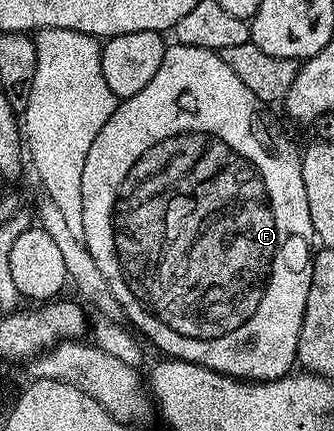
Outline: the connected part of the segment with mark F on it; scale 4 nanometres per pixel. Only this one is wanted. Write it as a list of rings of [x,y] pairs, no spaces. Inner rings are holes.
[[[178,43],[168,44],[165,55],[161,59],[161,67],[157,67],[157,75],[153,75],[153,79],[149,79],[149,83],[145,83],[145,87],[141,87],[141,91],[137,91],[137,95],[124,97],[116,104],[113,115],[109,115],[109,123],[105,123],[105,127],[101,127],[101,131],[97,131],[97,139],[93,139],[93,147],[89,147],[89,159],[85,159],[85,171],[81,171],[82,241],[87,245],[89,254],[93,255],[93,259],[97,263],[97,271],[101,271],[101,275],[105,275],[105,283],[109,283],[109,291],[113,291],[124,318],[128,322],[131,320],[132,323],[130,322],[130,324],[140,334],[143,332],[163,352],[160,354],[176,361],[188,361],[194,365],[204,365],[207,369],[213,370],[214,373],[223,373],[227,377],[237,377],[244,381],[275,381],[278,377],[288,376],[297,361],[297,343],[301,335],[301,323],[305,315],[305,299],[309,299],[309,283],[311,282],[311,258],[313,256],[311,241],[313,245],[316,235],[309,215],[309,199],[305,195],[305,179],[303,178],[303,163],[300,154],[294,153],[281,138],[275,137],[274,131],[267,126],[267,121],[259,109],[262,109],[261,102],[255,98],[253,91],[249,91],[249,87],[245,87],[245,83],[241,83],[241,79],[237,79],[237,75],[233,75],[233,67],[229,67],[229,63],[225,63],[223,56],[216,50],[189,47]]]

